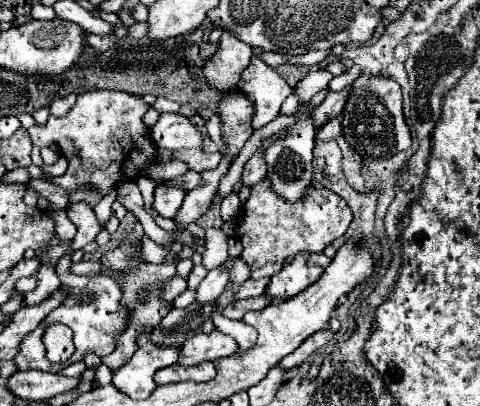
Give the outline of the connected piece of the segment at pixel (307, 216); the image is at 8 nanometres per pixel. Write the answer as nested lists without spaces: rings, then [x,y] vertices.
[[[264,178],[252,188],[250,198],[246,200],[242,216],[238,220],[238,240],[244,246],[240,258],[250,266],[252,280],[272,278],[276,272],[280,272],[286,258],[294,256],[296,252],[322,252],[328,244],[332,244],[348,230],[350,222],[352,212],[348,204],[334,192],[316,188],[312,184],[304,202],[290,204],[278,198],[272,192],[270,182]]]

